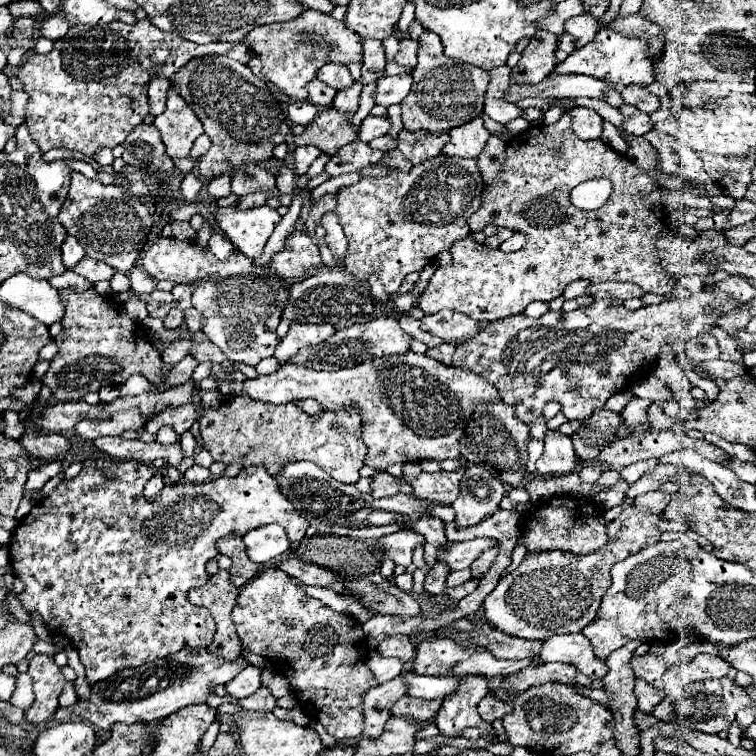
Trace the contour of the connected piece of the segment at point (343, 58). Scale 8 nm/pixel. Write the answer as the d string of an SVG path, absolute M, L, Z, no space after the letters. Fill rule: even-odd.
M307 9L305 15L299 15L293 21L287 23L271 23L271 25L261 25L255 27L249 33L251 39L251 51L263 61L263 79L279 87L287 97L303 101L307 99L307 83L317 77L317 71L321 65L327 61L337 61L337 63L361 63L361 41L359 35L353 33L351 29L345 27L343 21L335 21L331 15ZM301 31L309 31L309 34L322 34L321 39L314 39L315 43L309 43L307 39L301 37Z

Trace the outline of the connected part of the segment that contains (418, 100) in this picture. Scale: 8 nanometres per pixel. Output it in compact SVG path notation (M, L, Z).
M425 31L419 41L417 59L419 63L413 69L413 87L401 103L403 125L407 131L447 133L483 113L483 95L489 83L487 71L445 57L439 37L429 31Z

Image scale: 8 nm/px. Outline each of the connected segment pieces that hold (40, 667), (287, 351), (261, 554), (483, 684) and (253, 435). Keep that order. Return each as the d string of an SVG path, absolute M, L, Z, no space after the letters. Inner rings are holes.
M35 655L29 661L29 675L33 679L35 701L25 711L25 717L29 723L37 725L47 721L55 713L55 709L59 707L57 699L67 681L61 673L61 667L55 665L53 655Z
M291 323L289 333L281 339L281 343L277 345L275 351L275 359L283 365L287 363L301 347L305 345L317 345L323 343L327 337L331 337L335 333L333 325L329 323L321 323L321 325L301 325L301 323Z
M281 525L257 527L255 531L247 531L243 537L247 545L247 555L255 563L267 563L289 549L289 539Z
M479 675L479 677L463 677L461 681L463 685L457 691L457 695L445 699L435 717L435 725L445 737L459 737L461 731L477 727L483 721L475 707L483 699L483 695L489 693L487 679Z
M239 395L225 399L219 409L201 411L199 425L205 449L211 453L213 461L225 465L235 463L243 469L263 465L271 475L275 475L287 461L305 459L323 467L333 479L355 485L367 455L367 447L359 437L361 417L353 407L343 411L323 411L319 419L313 419L295 403L273 405Z

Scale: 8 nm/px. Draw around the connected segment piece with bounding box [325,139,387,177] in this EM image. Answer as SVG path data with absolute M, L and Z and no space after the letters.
M359 139L341 147L341 151L337 151L337 155L333 155L329 159L329 163L325 165L325 171L331 177L343 175L343 173L351 173L351 171L359 171L369 163L377 163L379 159L383 159L387 153L383 151L373 151L367 143L361 143Z

